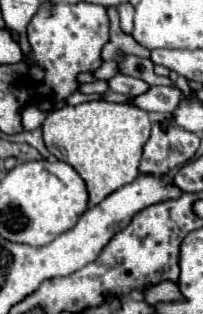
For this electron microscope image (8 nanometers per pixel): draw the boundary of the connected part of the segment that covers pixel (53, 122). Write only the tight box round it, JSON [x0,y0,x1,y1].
[43,100,151,204]

